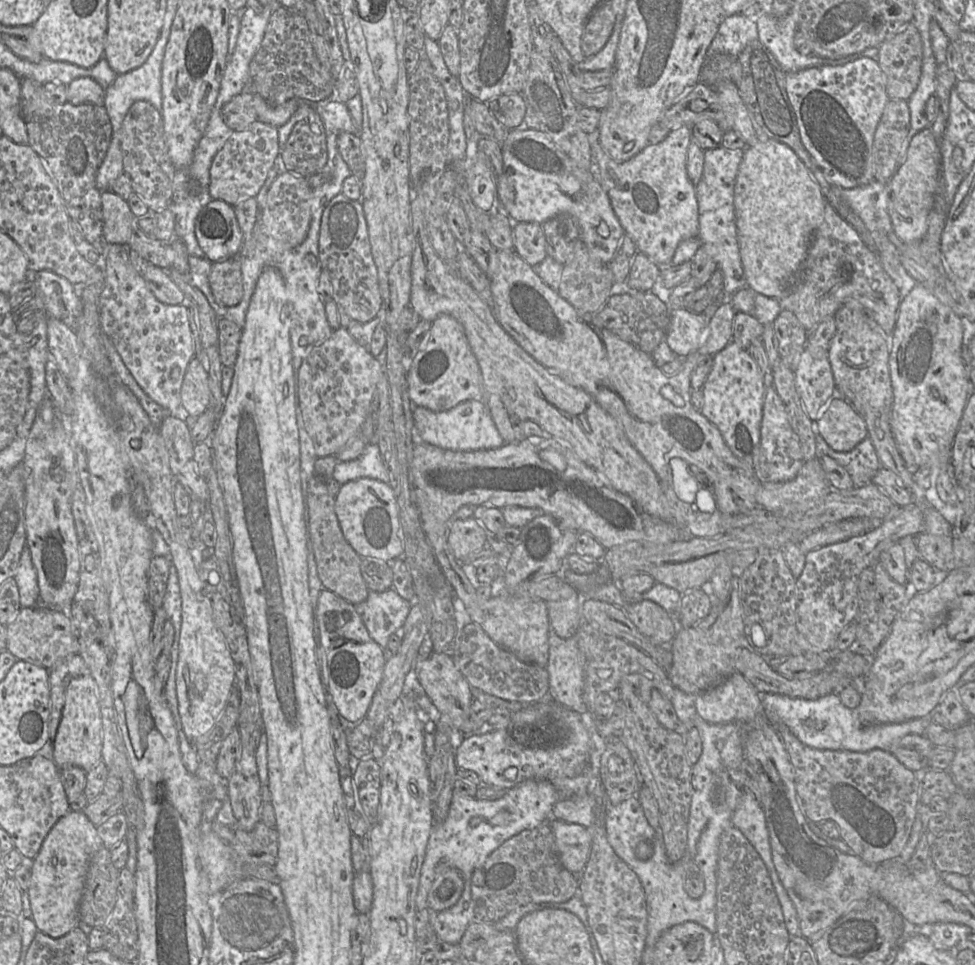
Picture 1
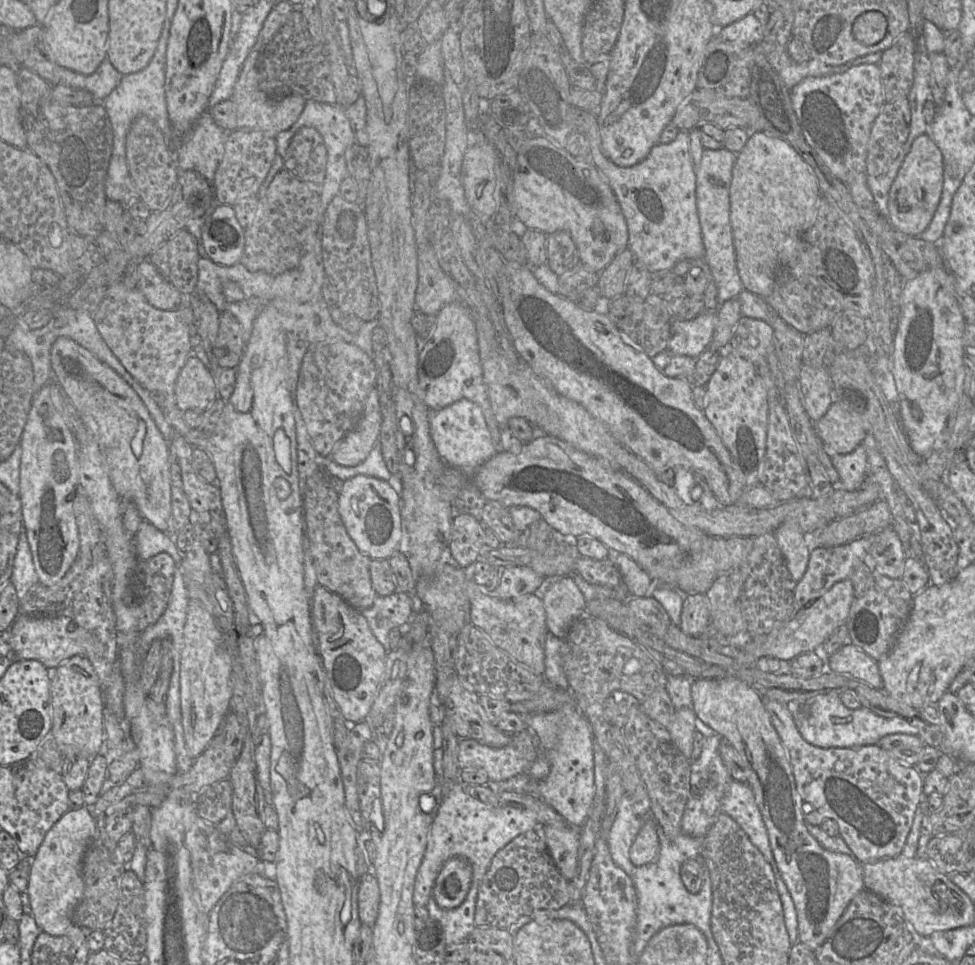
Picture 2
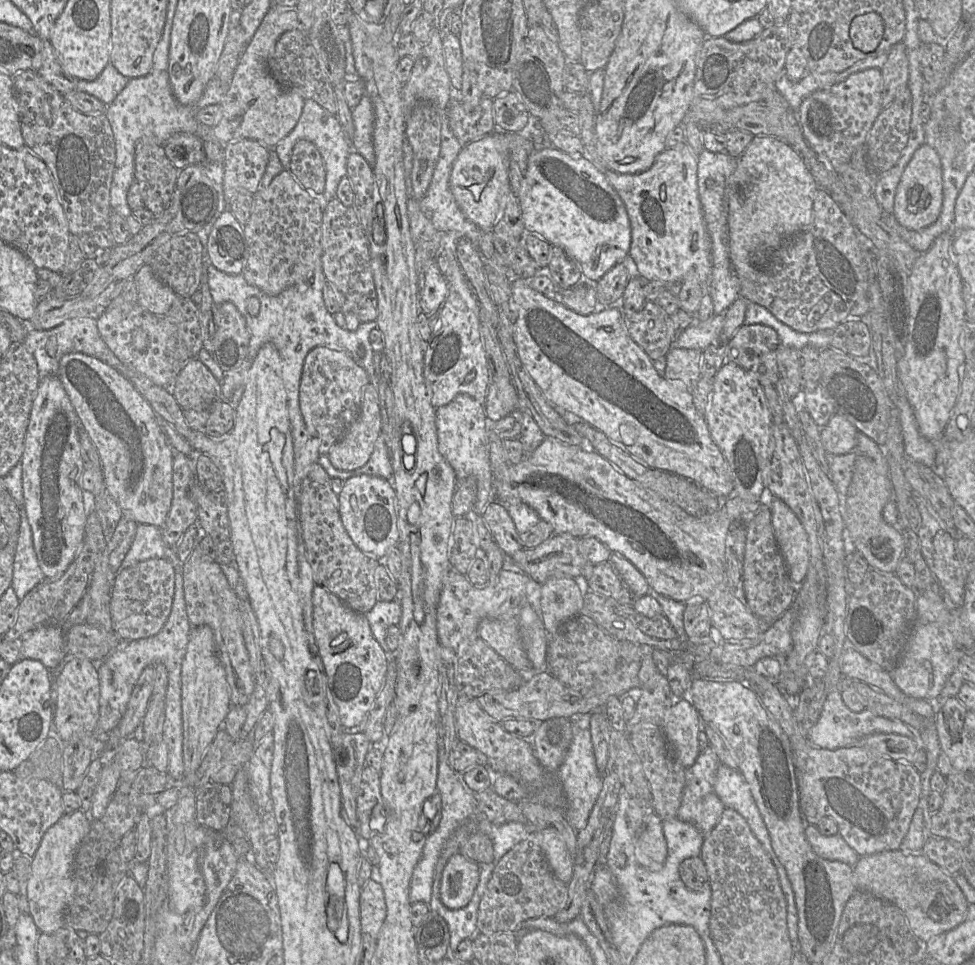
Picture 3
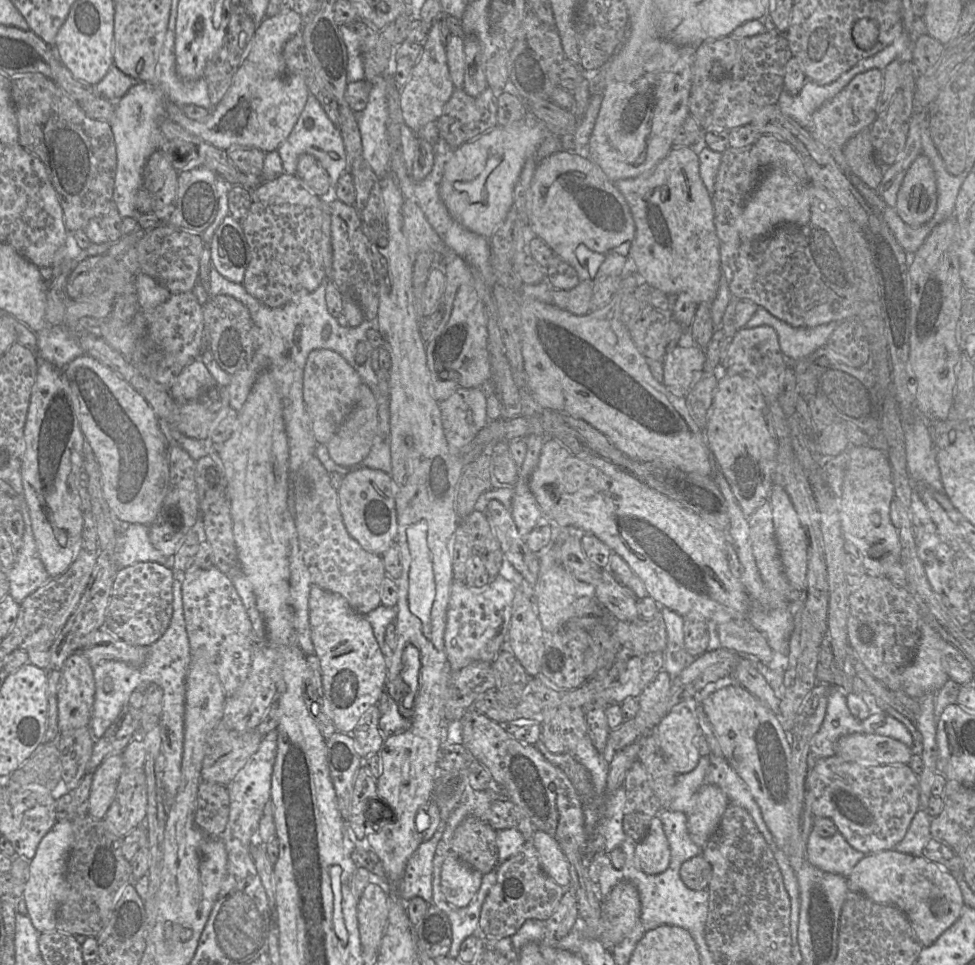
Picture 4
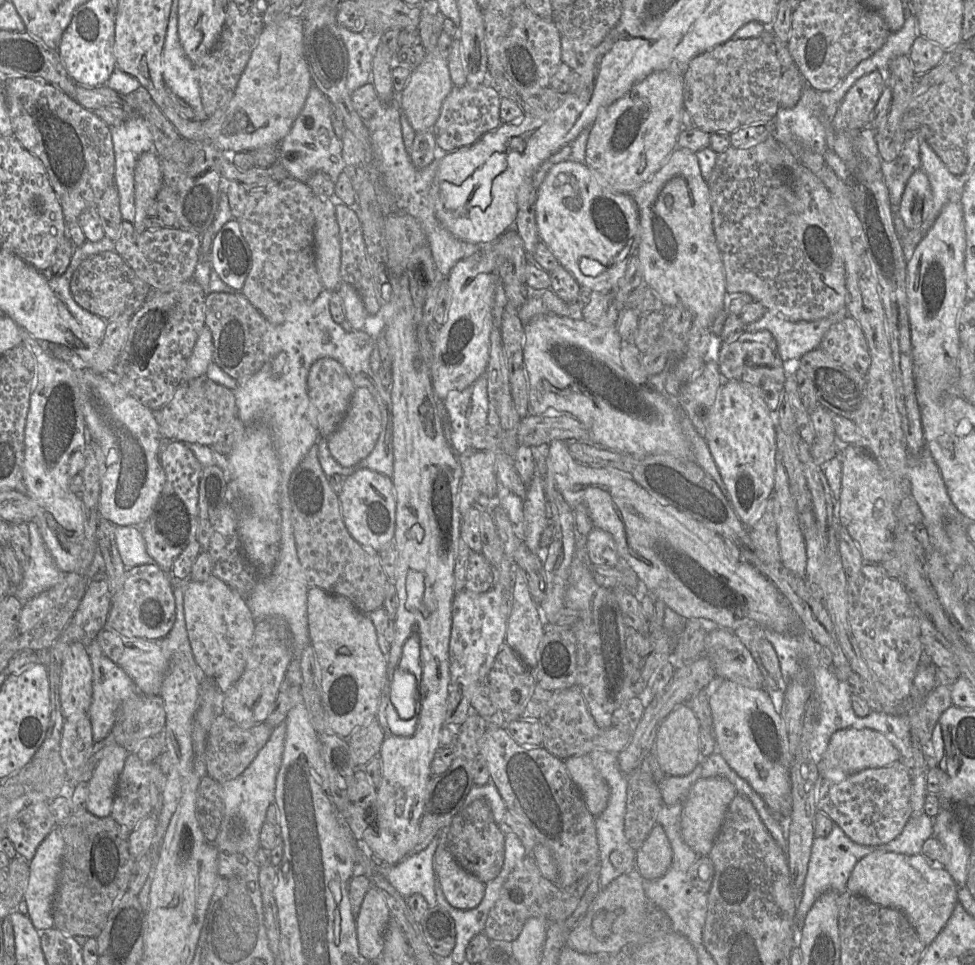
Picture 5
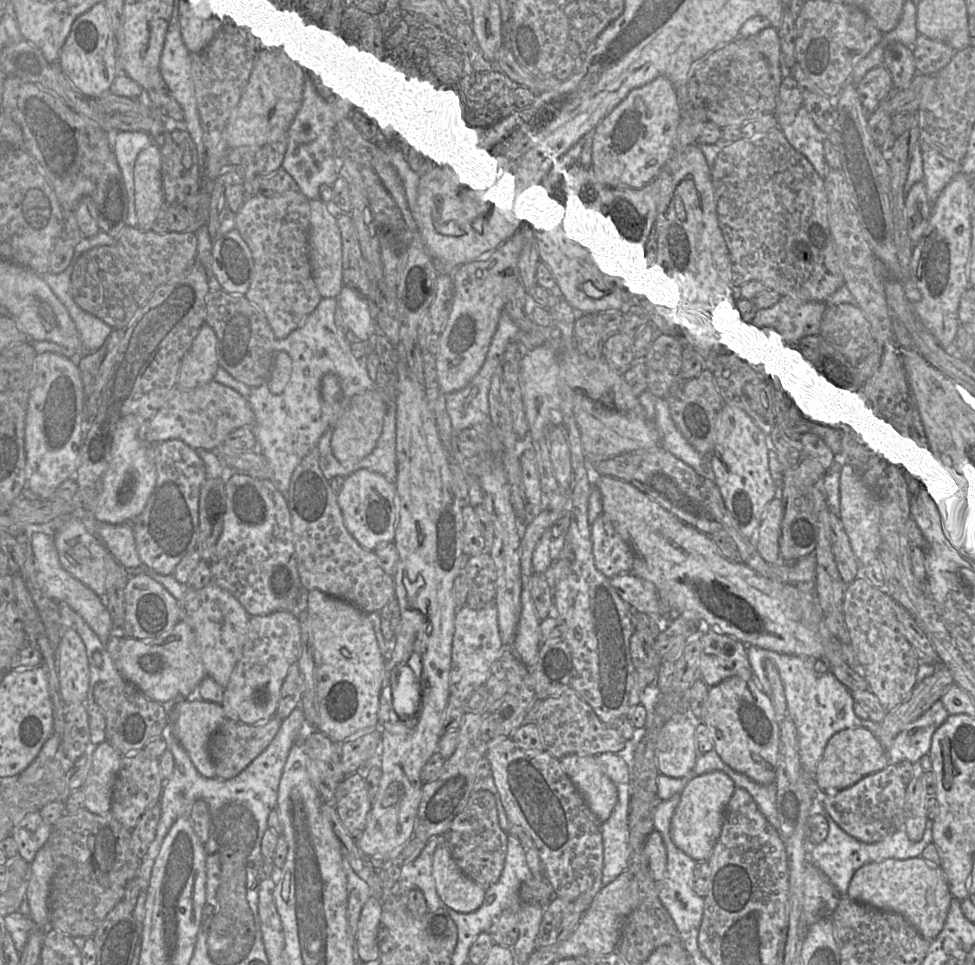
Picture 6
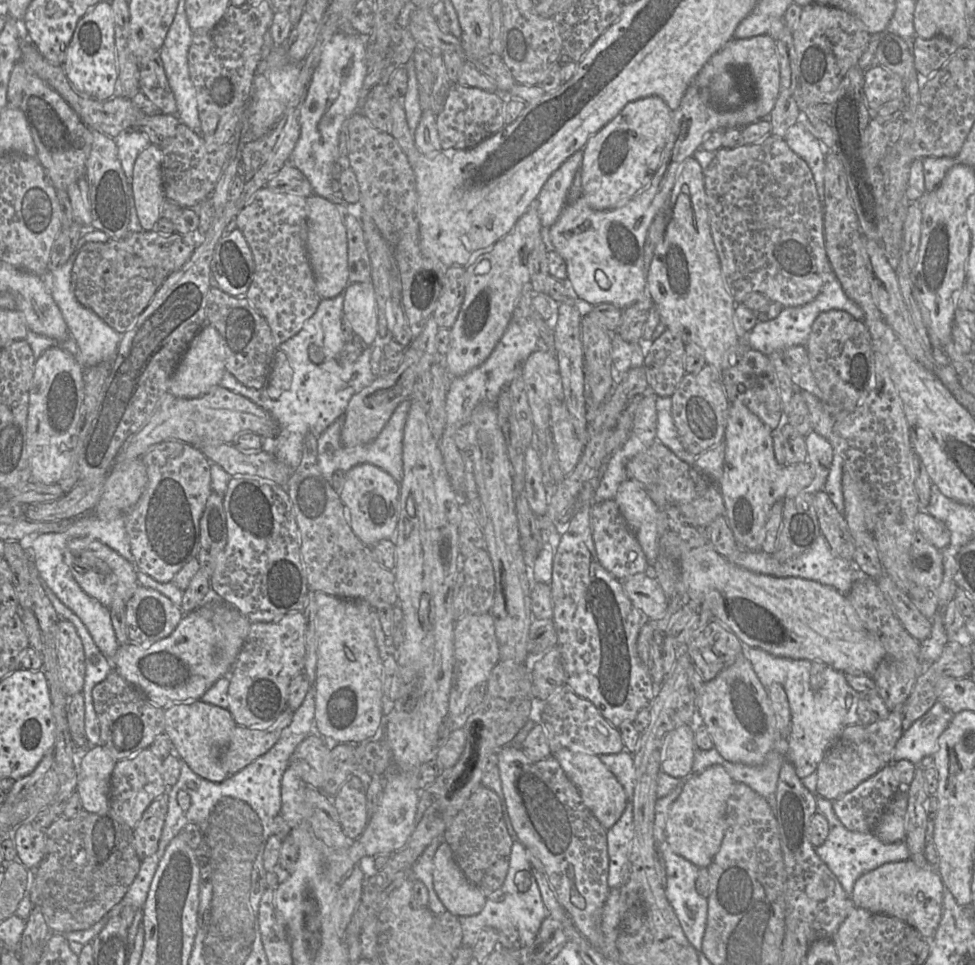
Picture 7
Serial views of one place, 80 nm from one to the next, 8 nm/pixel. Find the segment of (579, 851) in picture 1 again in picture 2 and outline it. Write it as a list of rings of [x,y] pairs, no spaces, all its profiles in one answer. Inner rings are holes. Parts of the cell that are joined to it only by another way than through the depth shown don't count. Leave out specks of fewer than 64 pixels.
[[[545,825],[545,839],[554,864],[571,881],[578,868],[579,827]]]

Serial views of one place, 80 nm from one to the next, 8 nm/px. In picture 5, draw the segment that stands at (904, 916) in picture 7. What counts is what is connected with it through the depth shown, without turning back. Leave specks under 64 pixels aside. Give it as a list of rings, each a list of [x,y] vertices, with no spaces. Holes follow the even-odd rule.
[[[876,850],[860,859],[846,887],[848,892],[864,896],[877,905],[903,912],[926,946],[938,936],[949,920],[958,902],[959,890],[945,866],[922,853],[905,855],[883,850]]]

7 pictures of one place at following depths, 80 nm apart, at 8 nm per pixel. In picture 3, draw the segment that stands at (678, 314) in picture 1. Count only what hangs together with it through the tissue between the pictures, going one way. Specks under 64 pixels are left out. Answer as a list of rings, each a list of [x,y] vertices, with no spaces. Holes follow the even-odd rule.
[[[725,313],[714,314],[706,321],[694,321],[674,341],[673,347],[704,351],[720,337]]]

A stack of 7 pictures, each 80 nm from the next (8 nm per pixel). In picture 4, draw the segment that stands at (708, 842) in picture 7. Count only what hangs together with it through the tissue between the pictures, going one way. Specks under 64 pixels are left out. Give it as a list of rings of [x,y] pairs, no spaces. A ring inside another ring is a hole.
[[[703,785],[693,812],[687,815],[688,831],[697,846],[707,844],[728,805],[728,798],[718,786]]]

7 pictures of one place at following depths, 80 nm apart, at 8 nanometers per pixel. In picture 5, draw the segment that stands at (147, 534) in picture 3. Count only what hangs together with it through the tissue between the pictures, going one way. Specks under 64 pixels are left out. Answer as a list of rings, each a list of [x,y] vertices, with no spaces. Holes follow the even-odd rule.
[[[116,525],[114,535],[118,552],[126,568],[155,563],[146,550],[140,527]]]

